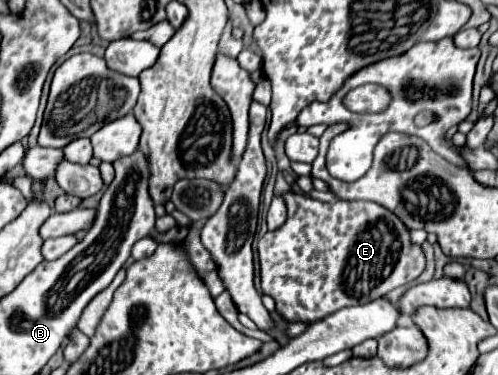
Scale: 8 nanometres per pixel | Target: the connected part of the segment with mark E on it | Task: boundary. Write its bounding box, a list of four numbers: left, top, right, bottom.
[257,191,425,323]

